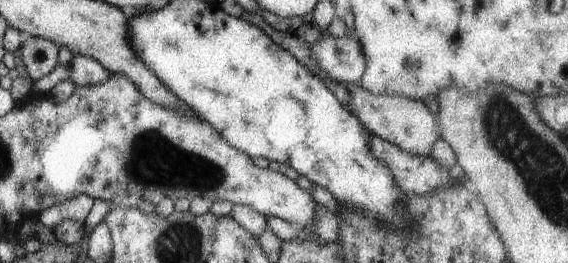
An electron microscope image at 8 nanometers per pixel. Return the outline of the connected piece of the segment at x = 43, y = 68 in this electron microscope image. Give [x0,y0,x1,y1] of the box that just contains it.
[19,37,59,81]

